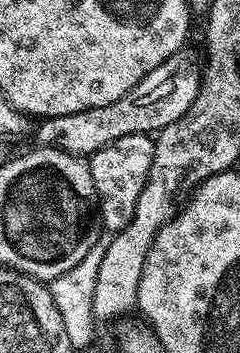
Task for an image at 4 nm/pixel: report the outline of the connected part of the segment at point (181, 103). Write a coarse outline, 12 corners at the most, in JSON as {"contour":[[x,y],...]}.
{"contour":[[183,48],[120,100],[72,112],[69,154],[153,135],[192,108],[202,66]]}

